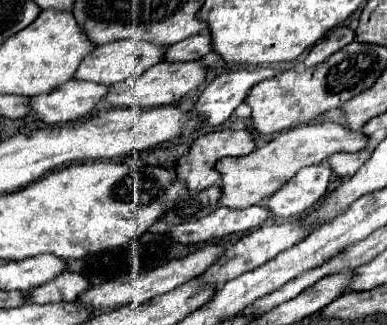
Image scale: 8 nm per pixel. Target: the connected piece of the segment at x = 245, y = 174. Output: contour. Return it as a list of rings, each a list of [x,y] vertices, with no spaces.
[[[322,122],[322,124],[304,124],[290,130],[280,132],[262,148],[252,150],[242,158],[224,158],[216,162],[216,170],[222,176],[222,196],[218,206],[226,206],[232,210],[242,210],[254,204],[264,202],[264,198],[272,196],[282,184],[286,184],[300,168],[322,164],[328,156],[336,152],[360,152],[366,146],[366,136],[362,132],[350,132],[342,124]]]

